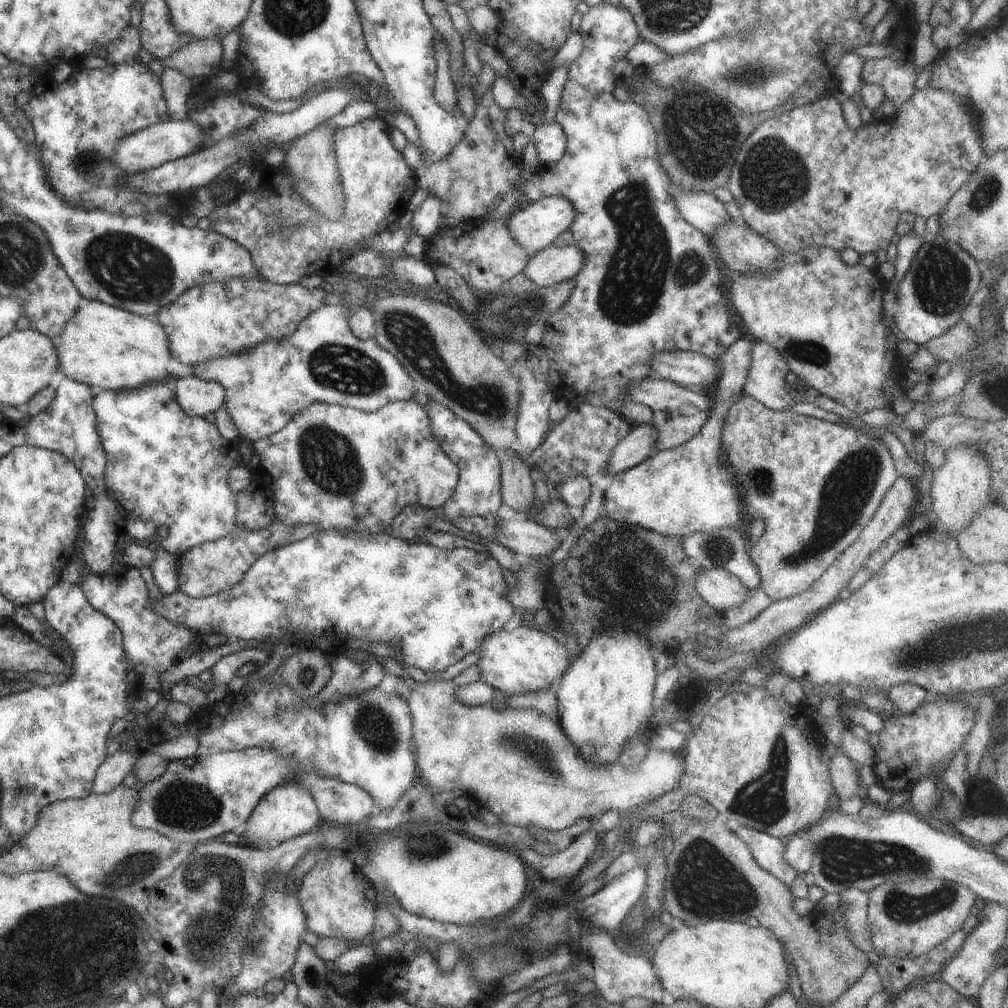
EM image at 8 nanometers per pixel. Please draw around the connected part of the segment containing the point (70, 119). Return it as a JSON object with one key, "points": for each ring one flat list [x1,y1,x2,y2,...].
{"points":[[107,62,103,68,88,69,81,67,81,69,72,70,68,78,63,82,49,85,45,91,37,94,37,96,32,94,29,101,21,106,21,110,23,110,25,118,27,118,28,123,31,125,32,134,34,135,33,144,37,146,37,150,40,150,39,160,41,160,41,164,43,164,43,174,45,174,47,184,57,192,57,196,63,196,63,200,67,200,67,204,71,204,71,206,75,206,75,208,87,208,87,210,99,208,99,210,111,211,111,214,119,214,119,210,121,210,123,216,143,216,143,214,147,214,147,212,167,214,167,198,173,202,170,195,145,196,143,192,141,192,141,194,139,194,139,192,131,192,131,188,121,186,121,178,123,178,126,173,123,172,119,166,115,166,115,164,111,162,111,156,113,156,113,152,115,152,115,144,119,144,119,140,121,140,123,136,129,136,142,128,170,120,167,110,165,109,165,98,163,98,160,78,151,72,147,65,134,62,131,64,111,65]]}

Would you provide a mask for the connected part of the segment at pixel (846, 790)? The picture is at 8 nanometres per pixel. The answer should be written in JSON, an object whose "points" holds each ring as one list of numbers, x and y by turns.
{"points":[[838,746,836,747,837,752,833,754,829,764,830,783,838,800,847,800,853,798,857,792,857,770,853,766,855,762,845,756]]}

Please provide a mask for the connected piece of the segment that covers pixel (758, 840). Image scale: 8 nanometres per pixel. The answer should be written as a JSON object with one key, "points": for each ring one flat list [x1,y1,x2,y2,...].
{"points":[[726,821,726,825,739,840,743,840,743,844,747,844,751,858,759,868,768,871,783,886,787,886,787,888,791,886,795,876,799,874,783,862,782,854,785,844,779,838,768,835,766,832,741,826,733,821]]}

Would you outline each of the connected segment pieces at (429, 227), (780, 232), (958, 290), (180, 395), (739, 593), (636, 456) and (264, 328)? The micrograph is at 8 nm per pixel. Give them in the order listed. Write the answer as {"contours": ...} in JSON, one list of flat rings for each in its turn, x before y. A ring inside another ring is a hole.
{"contours":[[[427,196,421,204,410,210,406,219,413,232,425,240,436,234,441,216,440,200,435,196]],[[923,86,921,90,914,90,913,94,903,104,900,104,895,113,887,120,873,120,861,123,858,128,849,128,841,115,840,102,833,96,817,97,813,102,799,107,790,107,782,110,781,114,772,116,759,123,747,135,743,144,739,147,735,160,730,168,730,173,725,182,725,188,731,193,732,200,739,210,739,221,747,224,752,231,759,236,772,242,779,250,785,252,799,252,805,246,820,246,832,248,840,252,844,248,855,250,860,256,863,254,874,254,877,250,885,250,889,243,894,241,895,224,899,214,911,212,915,216,929,218,939,214,947,200,959,190,959,187,967,180,968,176,975,170,979,161,983,159,983,142,979,140,979,124,976,123,973,114,967,110,963,100,943,88,931,88]],[[939,234,925,237,915,252,907,272,899,281,892,312,895,336,918,346,941,336,961,320,961,312,969,307,973,293,978,290,980,272,975,260,956,244]],[[195,375,187,377,176,377,175,391,175,402,179,405,179,408,192,417,203,417,206,414,215,412,222,404,224,399,224,390,221,384,217,384,214,380,207,378,200,379]],[[698,567,698,569,699,572,695,574,695,592,705,601,707,606,724,613,727,608,737,606,737,604,741,604,747,598,747,590,749,588,745,588,739,582,739,578,735,578,733,574,729,574,721,567]],[[651,423,638,424,629,429,627,436,611,448,605,472,615,476,655,454,655,434,657,432]],[[261,276,231,277,191,286,171,304,157,308,154,316,167,334,170,356,193,366,203,360,255,348,255,344,265,340,281,340,289,336,305,316,324,305,327,293,318,287,310,289,297,283,270,283]]]}

